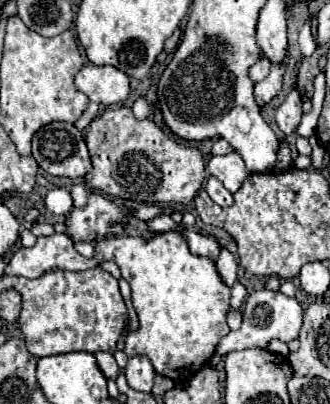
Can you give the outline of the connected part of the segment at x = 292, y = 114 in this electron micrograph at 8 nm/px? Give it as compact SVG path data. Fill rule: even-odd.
M295 83L295 85L291 87L285 103L277 109L275 121L277 121L279 129L281 129L285 135L291 135L291 133L297 129L297 125L299 125L299 121L301 121L301 115L303 115L303 111L301 111L301 93L299 93L297 83Z

